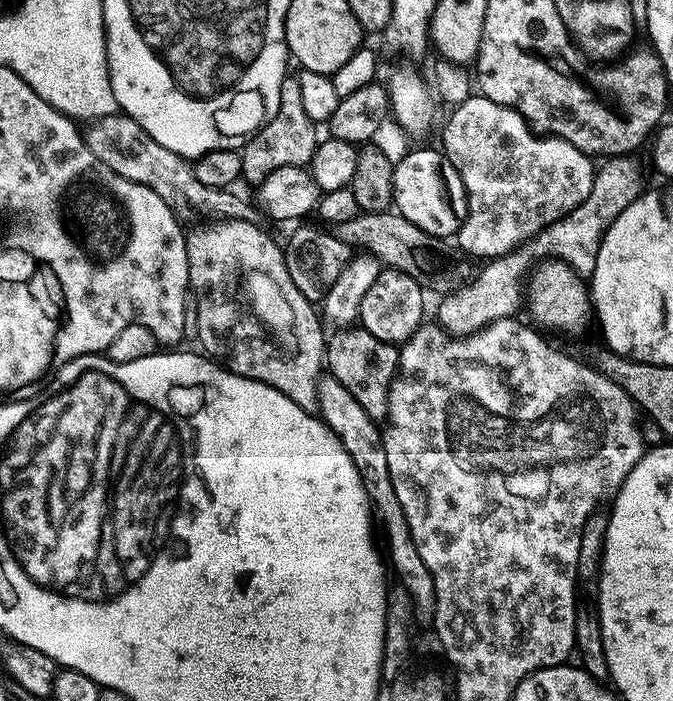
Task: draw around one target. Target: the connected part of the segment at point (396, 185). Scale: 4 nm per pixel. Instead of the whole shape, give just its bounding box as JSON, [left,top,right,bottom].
[392,148,468,238]

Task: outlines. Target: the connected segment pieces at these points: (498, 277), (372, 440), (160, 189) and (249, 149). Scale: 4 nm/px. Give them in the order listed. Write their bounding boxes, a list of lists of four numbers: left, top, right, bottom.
[[435,156,642,338],[318,378,435,613],[86,116,257,222],[240,75,318,186]]

